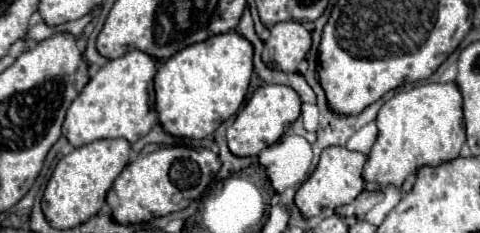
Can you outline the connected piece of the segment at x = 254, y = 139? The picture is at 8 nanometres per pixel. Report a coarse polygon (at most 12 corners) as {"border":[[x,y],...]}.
{"border":[[261,85],[227,127],[237,157],[255,157],[299,117],[299,95]]}

